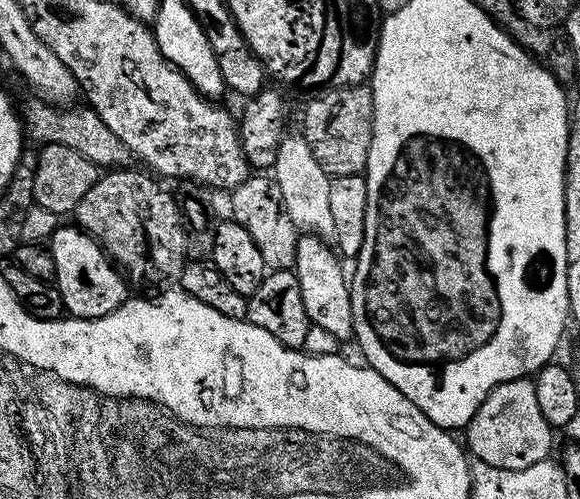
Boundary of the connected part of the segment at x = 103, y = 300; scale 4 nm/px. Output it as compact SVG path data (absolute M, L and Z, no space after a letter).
M76 224L58 225L57 231L49 239L48 248L53 253L55 260L55 285L57 291L61 293L61 299L65 305L65 310L75 318L102 318L115 308L119 308L130 297L131 290L123 277L122 271L118 269L112 258L106 254L104 248L95 241L90 234L85 233Z

